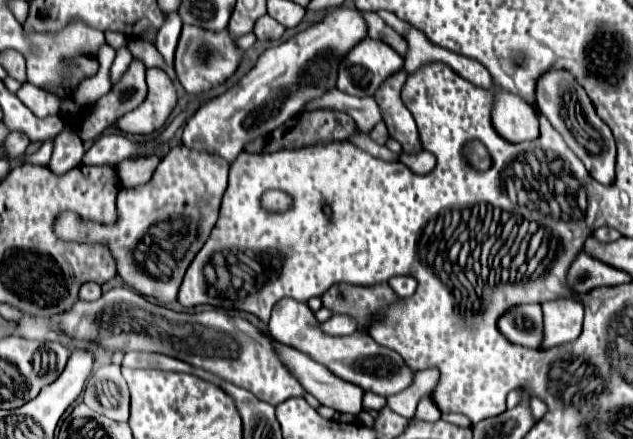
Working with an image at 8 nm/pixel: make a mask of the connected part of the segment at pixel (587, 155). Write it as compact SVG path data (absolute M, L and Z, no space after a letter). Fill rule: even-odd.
M547 71L537 81L537 109L557 127L569 149L583 161L585 169L593 179L603 185L615 181L615 139L611 129L595 115L593 103L577 83L577 79L567 71ZM579 109L579 115L577 111Z

